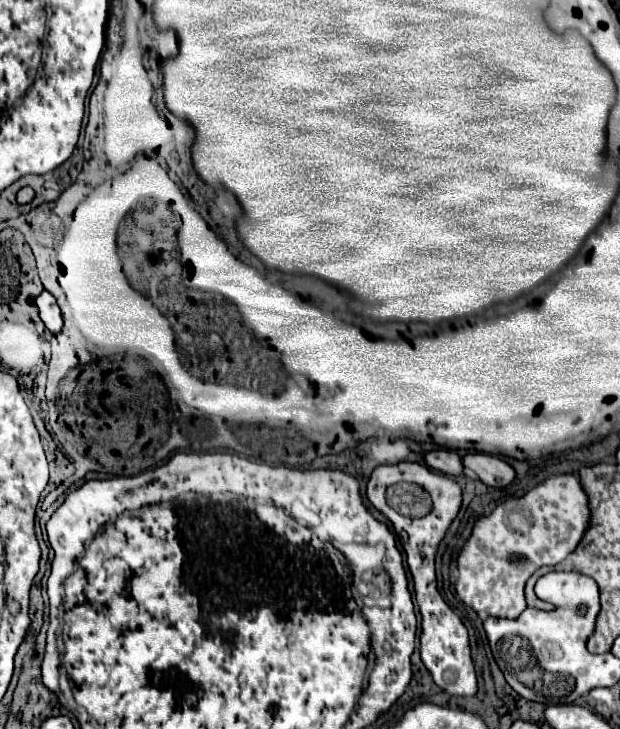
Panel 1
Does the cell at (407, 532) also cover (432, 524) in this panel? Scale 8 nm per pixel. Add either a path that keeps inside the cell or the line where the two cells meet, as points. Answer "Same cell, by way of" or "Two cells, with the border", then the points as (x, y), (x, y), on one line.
Same cell, by way of (423, 533)

